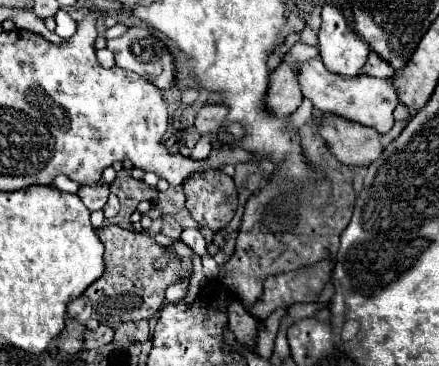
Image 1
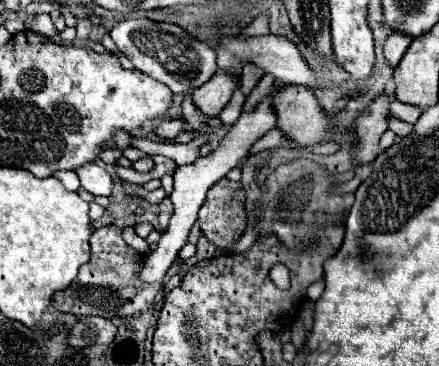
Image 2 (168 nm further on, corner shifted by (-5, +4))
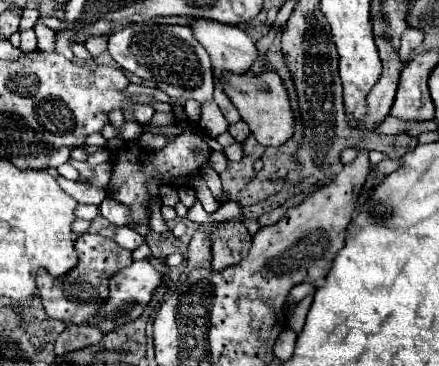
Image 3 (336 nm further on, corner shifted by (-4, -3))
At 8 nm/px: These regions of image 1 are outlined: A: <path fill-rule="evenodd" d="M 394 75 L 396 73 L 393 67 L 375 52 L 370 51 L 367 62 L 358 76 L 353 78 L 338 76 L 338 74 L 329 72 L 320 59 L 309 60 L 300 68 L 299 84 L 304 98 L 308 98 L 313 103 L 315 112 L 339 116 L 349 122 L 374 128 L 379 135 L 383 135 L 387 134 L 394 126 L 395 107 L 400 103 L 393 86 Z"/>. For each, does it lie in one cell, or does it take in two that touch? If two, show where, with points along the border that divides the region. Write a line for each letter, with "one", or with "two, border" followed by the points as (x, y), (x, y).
A: two, border (360, 75), (376, 77), (391, 79)

